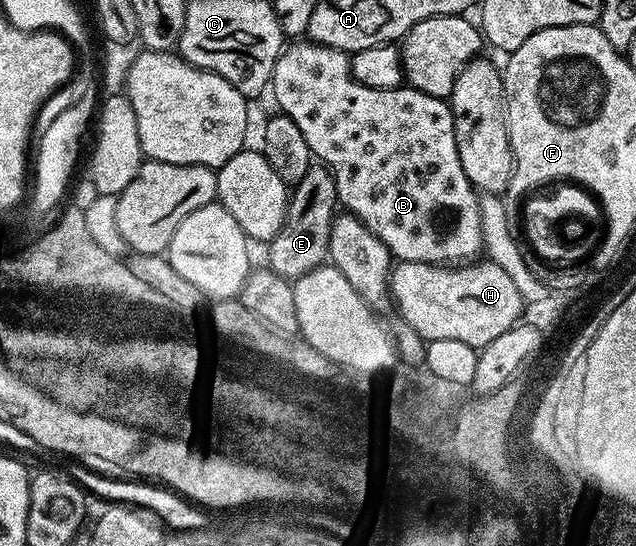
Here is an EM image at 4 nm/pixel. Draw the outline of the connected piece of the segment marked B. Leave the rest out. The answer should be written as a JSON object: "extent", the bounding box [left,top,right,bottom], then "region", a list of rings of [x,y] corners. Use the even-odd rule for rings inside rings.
{"extent":[270,42,485,266],"region":[[[292,42],[280,53],[274,62],[270,93],[276,99],[276,104],[283,115],[288,116],[302,130],[302,138],[306,138],[306,146],[312,151],[313,157],[321,164],[327,164],[336,180],[336,198],[344,204],[351,215],[356,216],[366,227],[387,246],[397,261],[426,262],[427,264],[442,264],[445,266],[459,266],[465,262],[472,262],[485,251],[482,238],[482,218],[480,217],[480,196],[472,183],[466,178],[466,170],[462,170],[462,162],[458,162],[458,142],[454,138],[454,118],[447,99],[431,96],[411,86],[399,88],[371,88],[362,86],[352,76],[352,62],[349,53],[339,52],[325,44],[311,42]]]}

